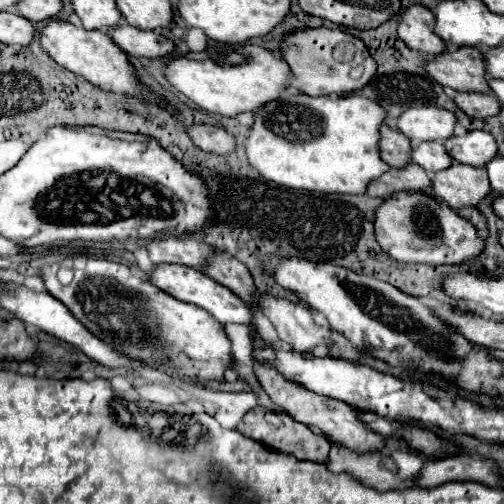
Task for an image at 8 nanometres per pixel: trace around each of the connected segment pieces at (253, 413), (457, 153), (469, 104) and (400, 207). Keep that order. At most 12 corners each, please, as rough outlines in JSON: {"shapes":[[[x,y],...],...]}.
{"shapes":[[[250,409],[236,427],[270,449],[328,463],[324,435],[288,413]],[[468,131],[444,141],[458,163],[486,165],[496,141],[486,131]],[[456,93],[470,117],[490,117],[502,109],[492,93]],[[398,191],[376,209],[382,251],[458,265],[484,249],[444,201]]]}

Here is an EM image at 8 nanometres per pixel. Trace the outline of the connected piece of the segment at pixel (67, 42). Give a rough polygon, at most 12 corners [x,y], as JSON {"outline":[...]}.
{"outline":[[52,19],[40,45],[100,89],[146,93],[102,31]]}

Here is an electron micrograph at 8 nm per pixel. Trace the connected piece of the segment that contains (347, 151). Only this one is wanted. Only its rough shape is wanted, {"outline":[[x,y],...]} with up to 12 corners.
{"outline":[[288,95],[254,113],[248,163],[272,183],[364,193],[388,171],[384,109]]}

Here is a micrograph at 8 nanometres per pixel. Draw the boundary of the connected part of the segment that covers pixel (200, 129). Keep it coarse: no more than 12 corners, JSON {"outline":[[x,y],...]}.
{"outline":[[192,125],[196,147],[226,155],[234,151],[234,135],[216,125]]}

